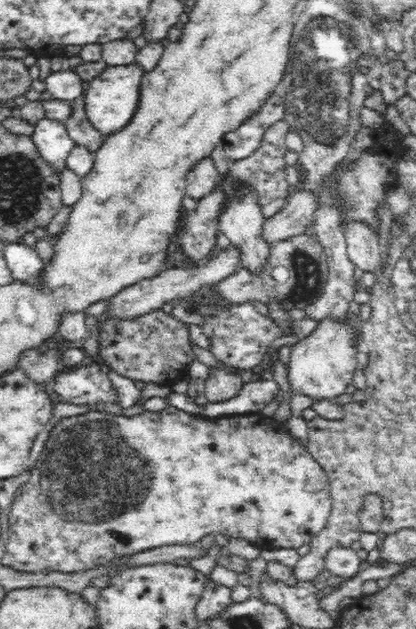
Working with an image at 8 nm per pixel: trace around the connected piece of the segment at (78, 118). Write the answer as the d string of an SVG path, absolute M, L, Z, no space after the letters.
M83 96L76 97L70 101L72 115L63 121L69 136L74 140L75 145L82 145L95 152L106 139L102 133L87 120L85 112L85 101Z

